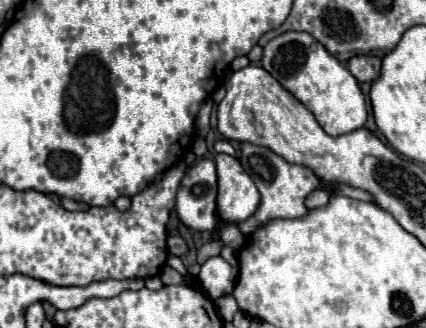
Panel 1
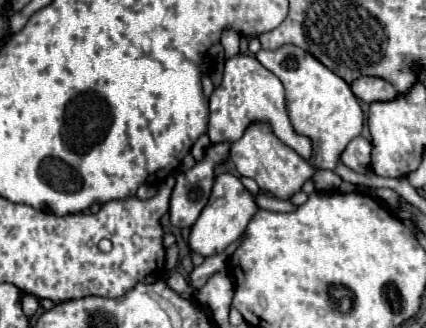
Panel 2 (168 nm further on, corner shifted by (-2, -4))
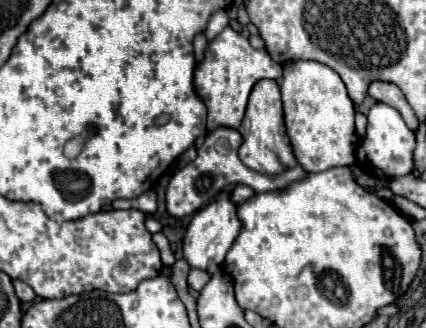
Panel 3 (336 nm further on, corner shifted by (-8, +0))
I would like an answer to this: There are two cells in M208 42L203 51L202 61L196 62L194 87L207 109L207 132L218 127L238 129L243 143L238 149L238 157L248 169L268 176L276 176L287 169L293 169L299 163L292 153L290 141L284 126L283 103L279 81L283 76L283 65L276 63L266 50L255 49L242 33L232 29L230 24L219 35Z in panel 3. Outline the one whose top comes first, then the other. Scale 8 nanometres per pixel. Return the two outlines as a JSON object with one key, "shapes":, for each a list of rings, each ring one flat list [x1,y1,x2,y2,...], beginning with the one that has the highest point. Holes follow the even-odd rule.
{"shapes":[[[230,24,219,35,208,42,202,61,196,62,194,87,207,109,207,132,218,127,238,129,244,117,252,87,260,79,280,81,283,65,276,63,266,50,255,49,242,33,232,29]],[[260,79,252,87,244,117,238,127,243,143,238,149,238,157,248,169,268,176,276,176,287,169,293,169,299,163,292,153,290,141,284,126,283,103,279,81]]]}

